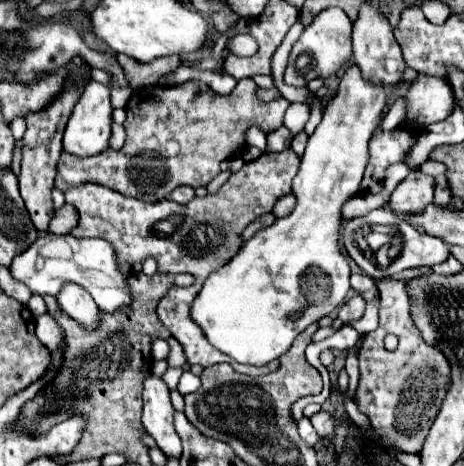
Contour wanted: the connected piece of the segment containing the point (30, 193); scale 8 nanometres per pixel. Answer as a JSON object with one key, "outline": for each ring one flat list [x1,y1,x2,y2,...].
{"outline":[[66,89,50,107,46,107,44,111,26,115,26,133,22,137,24,147,22,147,22,173,18,175,18,183,20,183,20,195,26,203,26,209,30,213,30,219,34,223,34,227,42,233,48,231,48,223,54,217,54,205,52,205,52,187,54,187,54,175,56,175,56,159,62,153,62,133,66,127,66,121,76,105,76,101,80,99,80,89]]}

